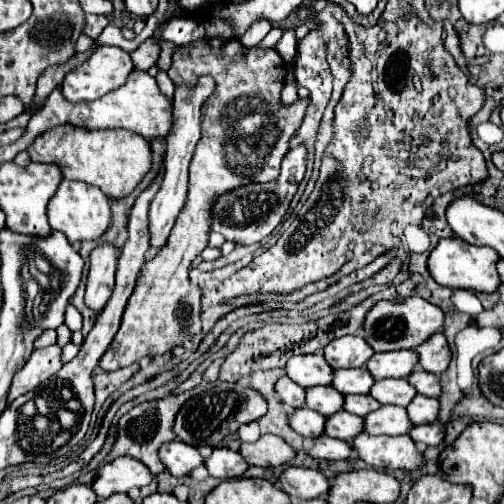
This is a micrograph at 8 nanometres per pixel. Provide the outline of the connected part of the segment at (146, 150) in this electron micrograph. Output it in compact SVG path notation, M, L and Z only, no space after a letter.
M72 124L44 132L28 148L32 162L54 162L66 180L80 180L98 186L106 196L122 200L134 192L140 180L152 170L152 148L144 136L130 130L86 130Z

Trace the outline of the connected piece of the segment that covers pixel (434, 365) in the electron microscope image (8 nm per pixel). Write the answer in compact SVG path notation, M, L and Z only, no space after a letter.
M444 332L434 334L430 340L426 340L426 344L420 344L416 352L420 356L420 366L432 374L442 374L452 358Z

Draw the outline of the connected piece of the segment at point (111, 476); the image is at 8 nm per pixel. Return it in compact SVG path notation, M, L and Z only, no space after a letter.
M116 458L114 462L100 466L92 490L98 498L108 498L118 492L130 492L132 488L144 488L152 482L152 472L146 464L134 458Z

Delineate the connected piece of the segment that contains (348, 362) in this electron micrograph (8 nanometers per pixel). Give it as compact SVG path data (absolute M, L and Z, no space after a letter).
M342 336L324 348L324 358L332 368L362 368L374 350L362 336Z

